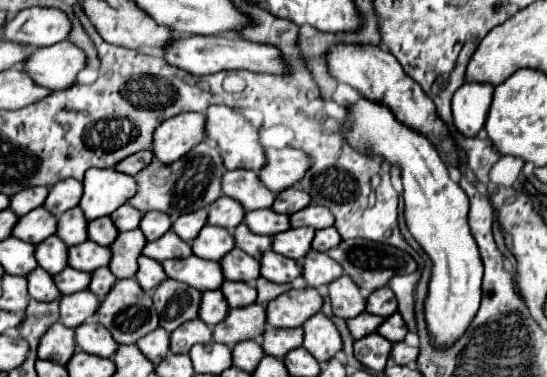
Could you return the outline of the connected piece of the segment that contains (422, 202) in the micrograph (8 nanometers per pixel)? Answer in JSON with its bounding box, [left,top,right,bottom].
[345,98,483,346]

